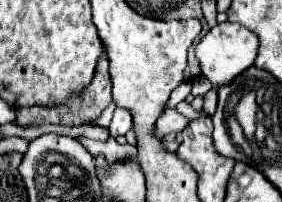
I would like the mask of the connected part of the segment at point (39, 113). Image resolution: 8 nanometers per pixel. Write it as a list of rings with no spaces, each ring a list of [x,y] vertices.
[[[107,54],[99,56],[95,68],[95,80],[83,90],[83,94],[71,96],[69,102],[57,106],[33,106],[17,108],[17,124],[63,124],[77,126],[87,124],[91,118],[97,118],[105,106],[111,102],[111,80],[109,80],[109,62]]]

